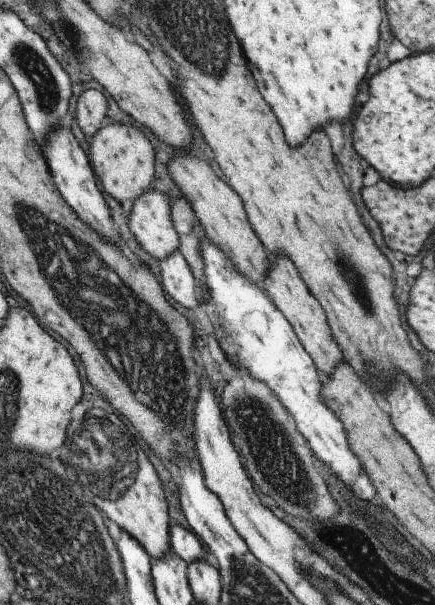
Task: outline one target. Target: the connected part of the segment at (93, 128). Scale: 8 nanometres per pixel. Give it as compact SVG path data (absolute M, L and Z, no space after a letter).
M85 90L77 100L75 116L83 134L90 139L104 127L108 121L106 112L107 100L97 90Z

